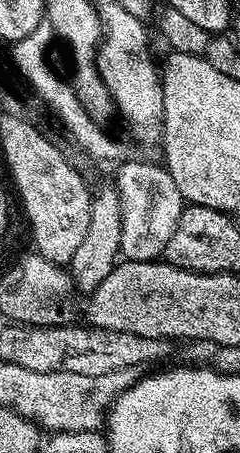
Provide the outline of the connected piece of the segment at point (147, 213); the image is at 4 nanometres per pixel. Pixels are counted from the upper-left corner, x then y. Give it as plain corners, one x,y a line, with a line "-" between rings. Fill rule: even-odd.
127,160
116,170
113,186
121,198
120,253
127,260
158,261
166,253
169,238
173,238
173,230
177,230
177,222
185,207
181,190
177,190
177,182
173,182
162,163

